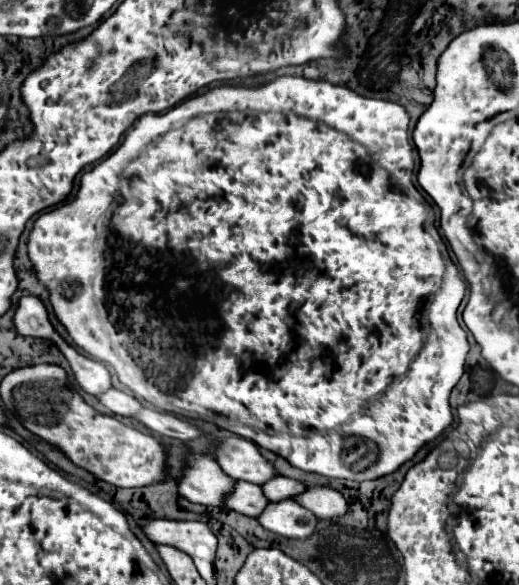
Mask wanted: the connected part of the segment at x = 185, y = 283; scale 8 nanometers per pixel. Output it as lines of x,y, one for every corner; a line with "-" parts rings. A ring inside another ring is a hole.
278,76
278,77
276,77
276,78
275,78
275,79
273,79
273,80
272,80
272,81
271,81
271,82
269,82
269,84
265,84
265,85
262,85
262,86
260,86
260,87
257,87
257,88
248,88
248,87
236,87
236,86
235,86
235,87
234,87
234,86
228,86
228,85
225,85
225,86
222,86
222,87
218,87
218,88
215,88
215,89
212,89
212,90
209,90
209,91
208,91
208,92
207,92
207,93
205,93
205,94
201,94
201,95
196,95
196,96
193,96
193,97
192,97
192,98
190,98
190,99
188,99
188,100
186,100
186,101
185,101
185,102
182,102
182,103
180,103
180,104
179,104
179,105
177,105
177,106
175,106
175,107
174,107
174,108
172,108
172,109
171,109
171,110
169,110
169,111
167,111
167,113
165,113
165,114
152,114
152,113
148,113
148,114
145,114
145,115
143,115
143,116
141,116
141,117
140,117
140,118
138,118
138,119
137,119
137,120
136,120
136,121
138,121
138,122
136,122
136,123
134,123
134,124
133,124
133,126
132,126
132,127
131,127
131,128
130,128
130,129
134,129
134,130
131,130
131,131
128,131
128,132
127,132
127,133
126,133
126,136
125,136
125,137
124,137
124,140
123,140
123,143
122,143
122,145
121,145
121,146
119,146
119,147
118,147
118,148
117,148
117,149
116,149
116,150
115,150
115,151
114,151
114,152
113,152
113,154
111,154
111,155
110,155
110,156
109,156
109,157
107,157
107,158
106,158
106,159
103,159
103,160
102,160
102,161
100,161
100,162
99,162
99,163
98,163
98,164
96,164
96,165
95,165
95,166
94,166
94,168
93,168
93,170
89,170
89,172
85,172
85,173
84,173
84,174
83,174
83,176
82,176
82,178
81,178
81,181
80,181
80,186
79,186
79,190
78,190
78,192
77,192
77,194
76,194
76,196
75,196
75,200
71,200
71,202
67,202
67,204
61,204
61,206
57,206
57,208
53,208
53,210
51,210
51,212
47,212
47,214
41,214
41,216
39,216
39,218
37,218
37,222
35,222
35,226
33,226
33,230
31,230
31,236
29,236
29,258
31,258
31,262
33,262
33,266
35,266
35,270
37,270
37,276
39,276
39,282
43,282
43,284
45,284
45,286
47,286
47,290
49,290
49,292
51,292
51,304
53,304
53,310
55,310
55,316
57,316
57,318
59,318
59,320
61,320
61,322
63,322
63,324
65,324
65,328
67,328
67,332
69,332
69,334
71,334
71,338
73,338
73,342
75,342
75,346
76,346
76,347
77,347
77,348
78,348
78,349
79,349
79,350
81,350
81,351
82,351
82,352
83,352
83,353
85,353
85,354
86,354
86,355
88,355
88,356
90,356
90,357
91,357
91,358
93,358
93,359
95,359
95,360
101,360
101,362
105,362
105,364
106,364
106,365
108,365
108,366
107,366
107,367
108,367
108,368
109,368
109,369
110,369
110,370
111,370
111,371
113,371
113,372
112,372
112,374
113,374
113,376
114,376
114,377
117,377
117,378
118,378
118,379
119,379
119,376
117,376
117,374
115,374
115,368
113,368
113,350
121,350
121,354
129,354
129,356
131,356
131,358
133,358
133,362
135,362
135,364
137,364
137,366
139,366
139,368
143,368
143,370
145,370
145,374
147,374
147,378
149,378
149,380
151,380
151,382
153,382
153,384
157,384
157,386
159,386
159,390
161,390
161,392
165,392
165,394
175,394
175,396
177,396
177,398
179,398
179,400
181,400
181,408
179,408
179,406
177,406
177,414
181,414
181,416
189,416
189,418
201,418
201,416
207,416
207,418
201,418
201,420
207,420
207,422
213,422
213,424
217,424
217,426
219,426
219,428
227,428
227,430
231,430
231,432
235,432
235,434
239,434
239,436
243,436
243,438
247,438
247,440
251,440
251,442
255,442
255,444
257,444
257,446
261,446
261,448
265,448
265,450
271,450
271,452
275,452
275,454
279,454
279,456
283,456
283,458
287,458
287,460
289,460
289,462
291,462
291,464
293,464
293,466
297,466
297,468
301,468
301,470
305,470
305,472
317,472
317,474
321,474
321,476
327,476
327,478
347,478
347,480
357,480
357,482
363,482
363,480
373,480
373,478
379,478
379,476
385,476
385,474
391,474
391,472
395,472
395,470
397,470
397,468
399,468
399,466
401,466
401,464
403,464
403,462
407,462
407,460
411,460
411,458
413,458
413,456
415,456
415,452
417,452
417,450
419,450
419,448
421,448
421,446
423,446
423,444
427,444
427,442
431,442
431,440
435,440
435,438
437,438
437,436
439,436
439,434
441,434
441,432
443,432
443,430
445,430
445,428
447,428
447,426
449,426
449,424
451,424
451,422
453,422
453,416
451,416
451,408
449,408
449,394
451,394
451,390
453,390
453,388
455,388
455,384
457,384
457,382
459,382
459,378
461,378
461,376
463,376
463,372
465,372
465,358
467,358
467,352
469,352
469,342
467,342
467,332
465,332
465,330
463,330
463,328
461,328
461,324
459,324
459,322
457,322
457,308
459,308
459,304
461,304
461,300
463,300
463,294
465,294
465,282
463,282
463,278
462,278
462,276
461,276
461,274
460,274
460,272
459,272
459,270
458,270
458,268
457,268
457,266
456,266
456,265
455,265
455,264
453,264
453,262
452,262
452,261
451,261
451,259
450,259
450,257
449,257
449,254
448,254
448,250
447,250
447,246
446,246
446,244
444,244
444,243
443,243
443,240
442,240
442,238
441,238
441,235
440,235
440,233
439,233
439,231
438,231
438,228
433,228
433,227
435,227
435,226
434,226
434,221
433,221
433,220
434,220
434,219
435,219
435,216
434,216
434,213
433,213
433,209
432,209
432,207
431,207
431,206
430,206
430,205
429,205
429,204
428,204
428,203
427,203
427,201
426,201
426,200
425,200
425,199
424,199
424,197
423,197
423,196
422,196
422,195
421,195
421,194
419,194
419,190
417,190
417,188
415,188
415,186
413,186
413,180
411,180
411,174
413,174
413,148
411,148
411,146
409,146
409,138
407,138
407,124
409,124
409,114
407,114
407,112
405,112
405,108
401,108
401,106
399,106
399,104
395,104
395,102
387,102
387,100
373,100
373,98
363,98
363,96
359,96
359,94
355,94
355,92
351,92
351,90
349,90
349,88
345,88
345,86
335,86
335,84
331,84
331,82
317,82
317,80
309,80
309,78
305,78
305,77
303,77
303,76
-
116,180
117,180
117,194
113,194
113,190
109,190
109,188
111,188
111,184
113,184
113,182
115,182
115,181
116,181
-
129,242
137,242
137,244
143,244
143,246
145,246
145,248
149,248
149,250
129,250
-
428,301
433,301
433,302
431,302
431,304
429,304
429,308
427,308
427,326
425,326
425,330
427,330
427,336
423,336
423,324
421,324
421,322
422,322
422,323
423,323
423,322
424,322
424,319
423,319
423,317
422,317
422,313
421,313
421,310
423,310
423,307
424,307
424,306
425,306
425,304
426,304
426,302
428,302
-
297,316
303,316
303,336
299,336
299,328
301,328
301,324
299,324
299,320
297,320
-
385,374
405,374
405,378
397,378
397,380
393,380
393,382
391,382
391,384
387,384
387,386
383,386
383,384
381,384
381,382
379,382
379,380
385,380
-
369,380
373,380
373,382
375,382
375,380
377,380
377,382
375,382
375,384
373,384
373,386
377,386
377,388
373,388
373,392
371,392
371,388
369,388
-
349,436
351,436
351,460
349,460
349,462
345,462
345,460
343,460
343,452
345,452
345,450
343,450
343,441
344,441
344,439
345,439
345,438
346,438
346,437
349,437

